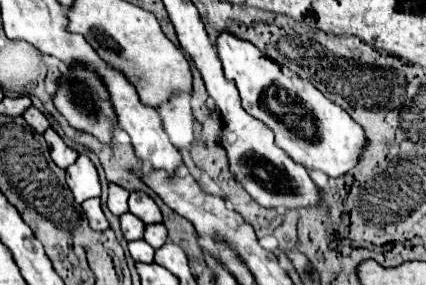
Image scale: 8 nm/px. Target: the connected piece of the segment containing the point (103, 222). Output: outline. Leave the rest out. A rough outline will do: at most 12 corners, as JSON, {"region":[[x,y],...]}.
{"region":[[100,197],[84,201],[82,209],[92,229],[110,227]]}

